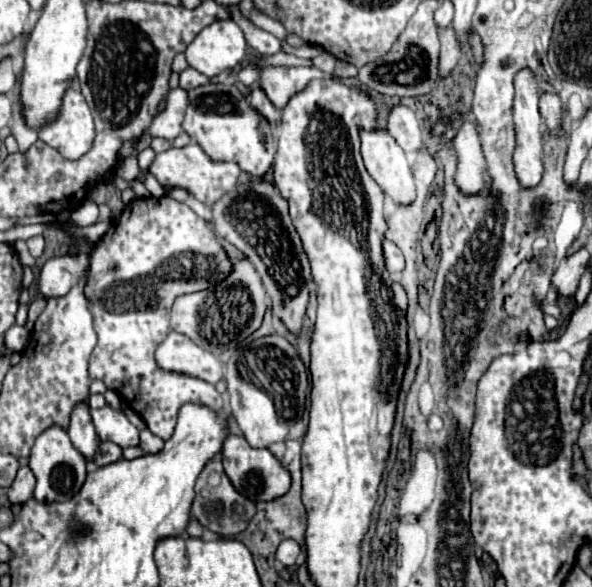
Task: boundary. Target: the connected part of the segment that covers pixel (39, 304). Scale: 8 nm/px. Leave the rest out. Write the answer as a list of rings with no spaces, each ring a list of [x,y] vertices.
[[[37,294],[37,298],[29,304],[29,320],[27,320],[27,330],[33,330],[33,324],[35,324],[35,320],[37,320],[37,316],[41,314],[41,310],[45,308],[45,304],[47,304],[47,300],[45,300],[45,296],[41,296],[41,294]]]

